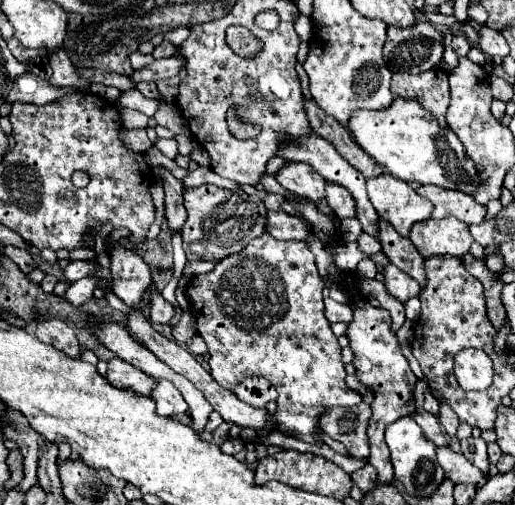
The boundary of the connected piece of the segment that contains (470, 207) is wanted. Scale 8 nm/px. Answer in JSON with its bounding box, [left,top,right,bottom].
[416,185,486,225]

